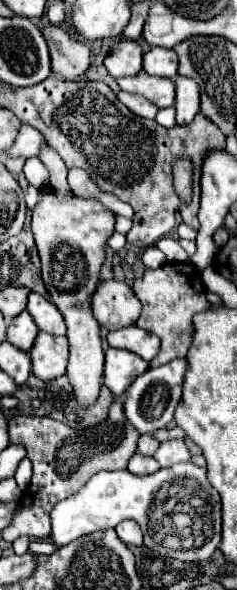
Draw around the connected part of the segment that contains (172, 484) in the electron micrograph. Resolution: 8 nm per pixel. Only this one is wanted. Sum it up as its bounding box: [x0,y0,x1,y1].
[53,461,221,561]

